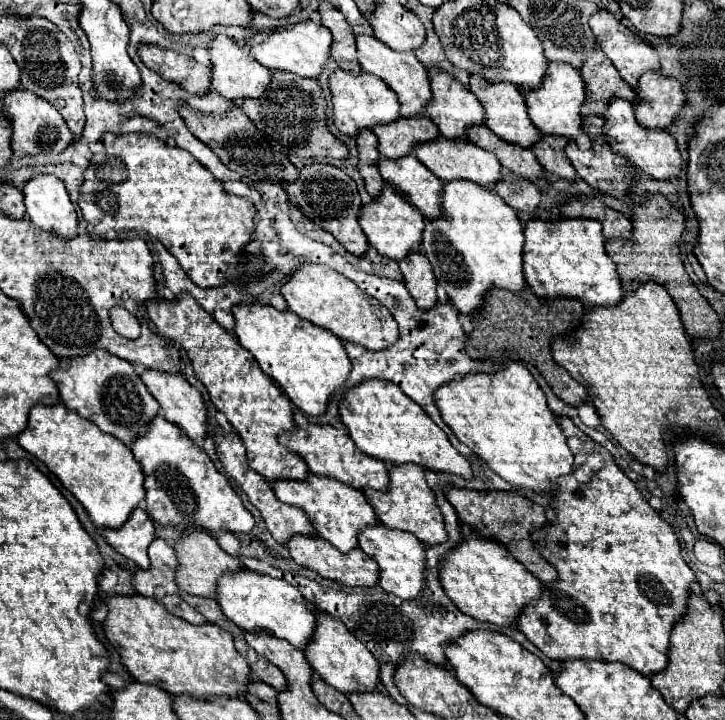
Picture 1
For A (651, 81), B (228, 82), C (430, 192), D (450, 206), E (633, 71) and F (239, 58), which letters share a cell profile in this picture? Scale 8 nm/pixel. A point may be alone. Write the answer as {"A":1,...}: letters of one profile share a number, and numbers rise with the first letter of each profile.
{"A":1,"B":2,"C":3,"D":4,"E":5,"F":2}

